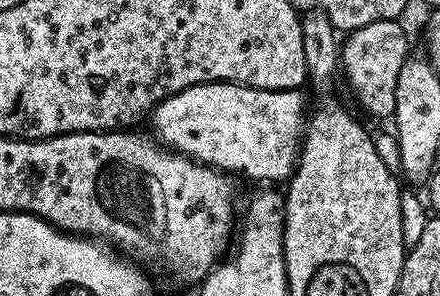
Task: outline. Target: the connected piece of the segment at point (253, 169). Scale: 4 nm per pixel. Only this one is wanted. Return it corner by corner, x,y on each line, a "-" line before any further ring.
200,83
194,87
183,89
171,97
167,97
162,103
158,103
151,112
153,118
153,127
156,138
164,146
174,150
178,155
187,155
191,159
196,159
198,163
205,164
206,167
212,167
222,173
234,173
233,171
245,171
249,179
265,179
270,184
277,185
288,180
293,173
293,168
297,165
297,156
301,150
301,140
303,138
303,128
307,123
307,107
305,111
305,99
301,96
300,90
296,91
272,91
271,89
255,89
254,87
245,87
242,83

